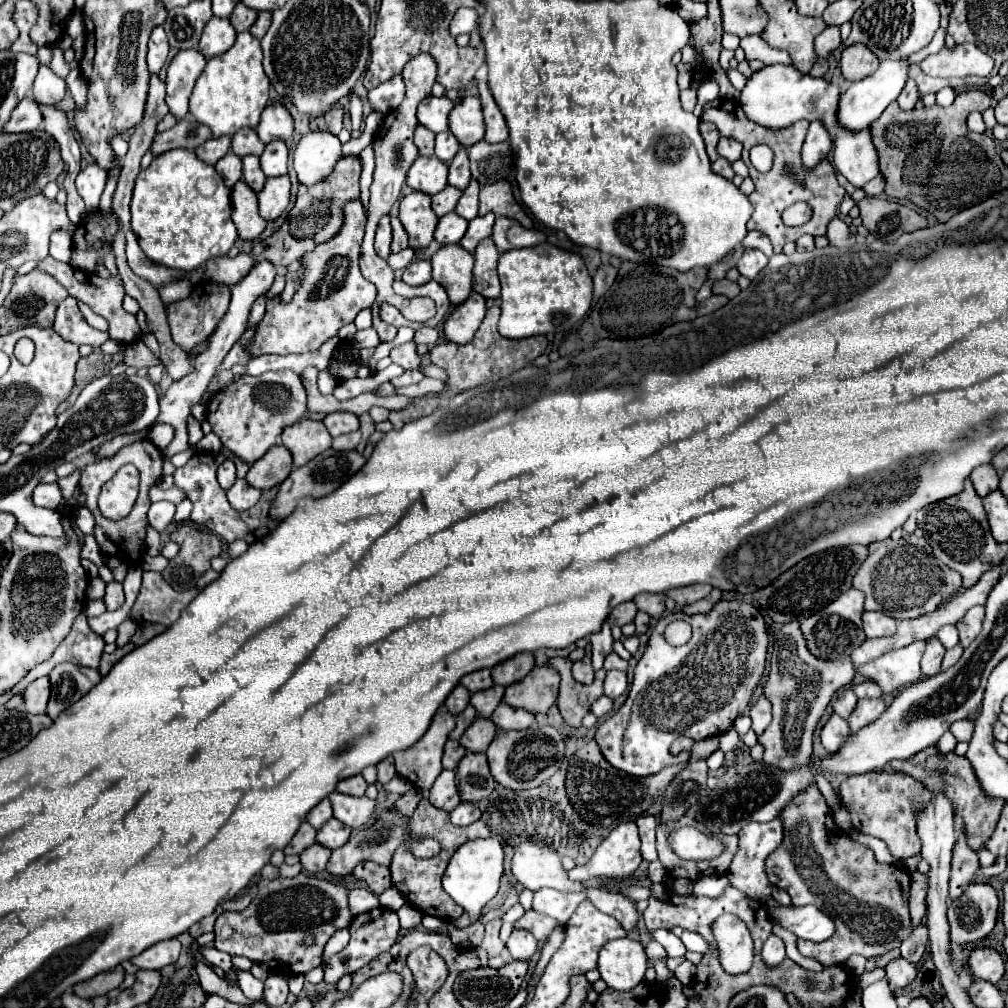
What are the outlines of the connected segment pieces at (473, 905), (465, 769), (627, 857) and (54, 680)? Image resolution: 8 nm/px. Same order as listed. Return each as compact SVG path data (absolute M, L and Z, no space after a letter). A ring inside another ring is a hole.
M476 838L476 840L464 842L452 854L452 858L448 862L448 868L442 876L442 888L456 904L460 904L472 916L472 920L478 920L482 908L498 892L498 884L500 884L502 870L504 870L502 862L504 862L504 852L496 838Z
M468 752L456 768L456 782L462 800L478 802L494 790L494 778L488 770L486 754Z
M634 822L618 824L596 848L594 856L586 866L576 866L568 872L570 880L586 880L592 876L604 878L626 878L640 866L640 838Z
M60 662L48 674L50 678L50 702L46 714L58 718L62 710L78 702L90 688L94 688L102 678L96 668L76 666L72 662Z

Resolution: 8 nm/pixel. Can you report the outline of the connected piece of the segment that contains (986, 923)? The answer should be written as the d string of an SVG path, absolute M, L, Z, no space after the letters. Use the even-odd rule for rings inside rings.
M970 884L948 908L952 942L974 944L986 938L996 924L998 904L998 894L990 884Z

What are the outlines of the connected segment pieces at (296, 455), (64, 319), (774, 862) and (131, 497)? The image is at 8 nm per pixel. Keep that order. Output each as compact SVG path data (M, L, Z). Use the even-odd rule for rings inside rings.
M302 418L282 432L282 444L292 452L294 466L304 466L332 446L332 436L320 420Z
M68 296L58 306L56 320L54 320L54 330L62 338L66 338L68 342L74 342L78 346L88 344L88 346L98 348L100 344L104 344L108 340L108 332L100 332L100 330L88 326L88 322L84 320L84 316L78 308L78 302L72 296Z
M810 786L802 798L794 798L780 818L784 822L784 840L766 860L770 884L784 888L792 902L810 902L818 910L832 910L836 922L836 932L824 942L797 939L800 953L820 964L844 964L852 954L874 958L900 948L914 930L908 912L910 876L906 868L880 864L870 848L844 836L816 786Z
M127 464L118 470L114 478L102 486L98 498L98 508L102 516L108 520L126 518L138 498L138 486L140 486L140 472L134 465Z

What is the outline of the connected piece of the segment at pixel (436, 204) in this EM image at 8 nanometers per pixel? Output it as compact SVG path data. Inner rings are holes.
M446 186L442 192L432 196L432 210L436 212L436 216L444 216L444 214L454 210L460 196L462 196L460 190L456 190L454 186Z

